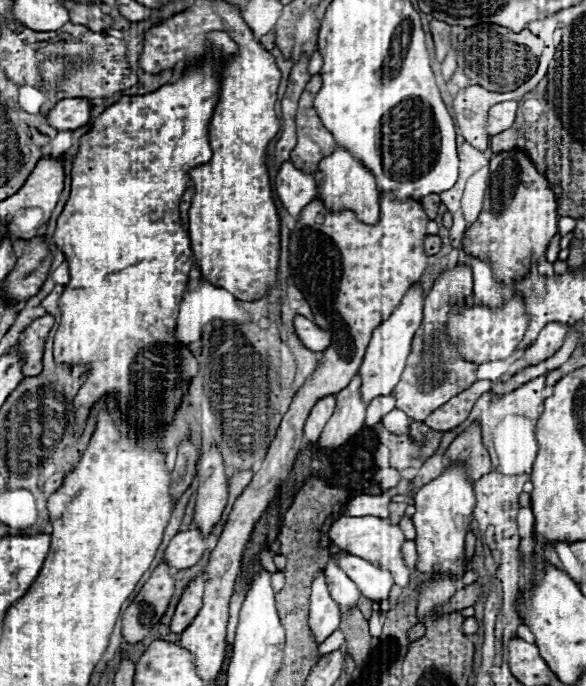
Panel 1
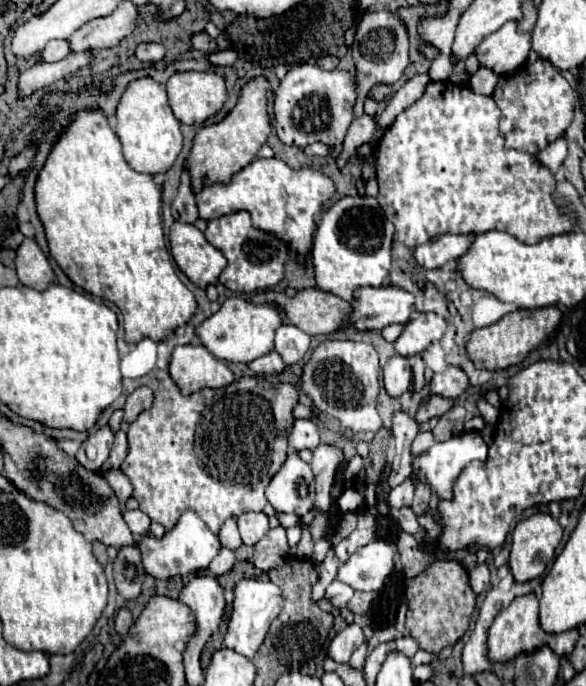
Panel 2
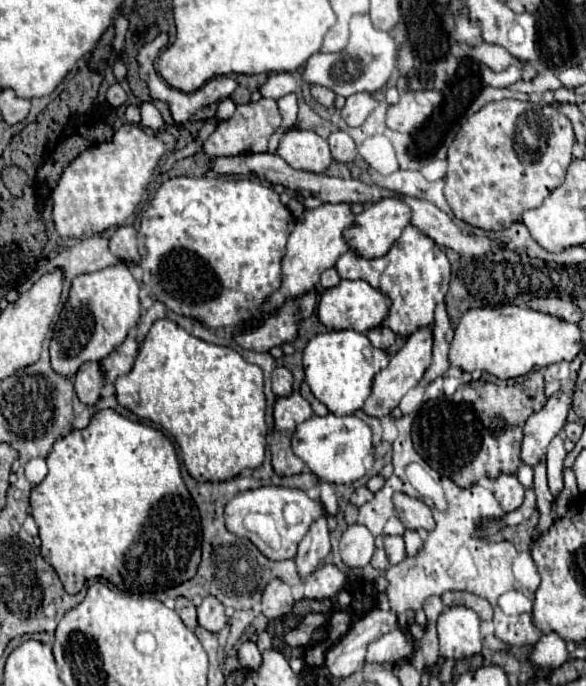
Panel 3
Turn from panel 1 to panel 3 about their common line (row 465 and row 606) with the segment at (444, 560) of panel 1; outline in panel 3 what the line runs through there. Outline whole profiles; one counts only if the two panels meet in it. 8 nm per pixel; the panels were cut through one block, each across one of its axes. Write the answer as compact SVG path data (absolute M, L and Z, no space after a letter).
M452 606L438 618L440 656L450 660L472 658L482 652L480 618L466 606Z

